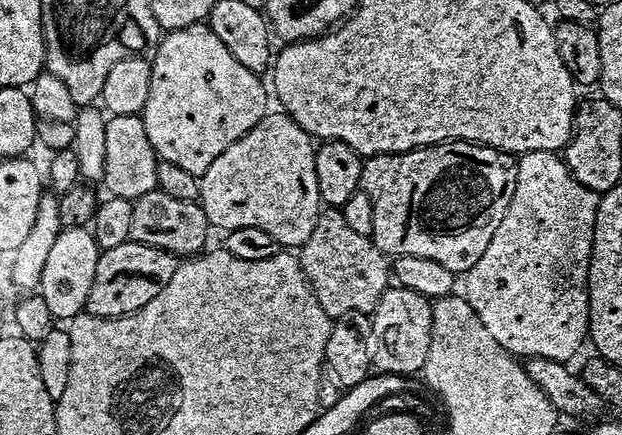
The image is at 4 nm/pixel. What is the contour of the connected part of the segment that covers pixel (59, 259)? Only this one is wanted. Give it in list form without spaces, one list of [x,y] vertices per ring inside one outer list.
[[[67,227],[55,237],[55,246],[43,265],[43,277],[39,294],[47,301],[54,320],[68,321],[82,314],[87,305],[87,293],[91,293],[91,281],[95,281],[95,265],[102,250],[98,247],[89,227]]]

